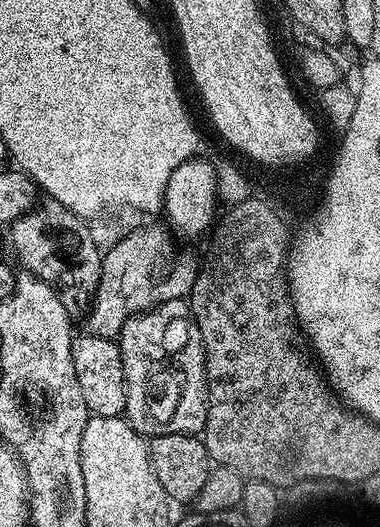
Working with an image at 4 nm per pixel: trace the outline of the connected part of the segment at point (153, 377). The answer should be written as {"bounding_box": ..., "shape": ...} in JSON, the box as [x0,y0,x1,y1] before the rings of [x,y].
{"bounding_box":[117,300,207,434],"shape":[[[169,300],[137,316],[130,316],[119,332],[117,343],[125,374],[125,418],[132,428],[140,434],[202,433],[207,417],[207,359],[201,342],[201,330],[193,323],[188,309],[180,301]]]}

